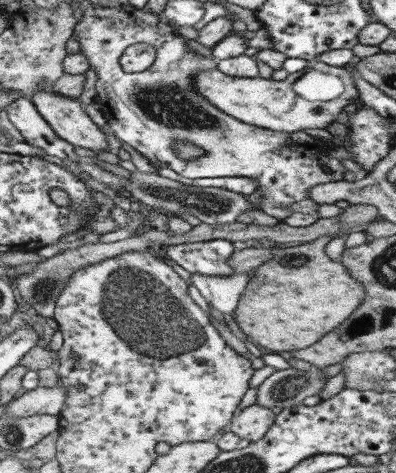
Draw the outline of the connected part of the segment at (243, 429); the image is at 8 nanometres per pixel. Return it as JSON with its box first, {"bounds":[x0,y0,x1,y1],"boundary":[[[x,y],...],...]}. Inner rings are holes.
{"bounds":[230,403,275,441],"boundary":[[[255,403],[245,407],[230,424],[230,431],[249,441],[259,441],[267,435],[275,423],[275,413],[271,408]]]}

